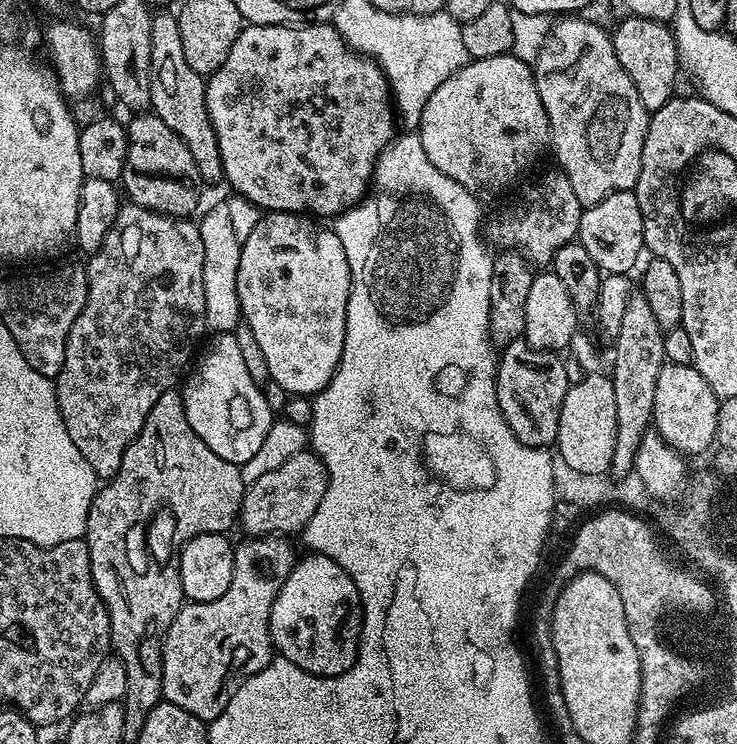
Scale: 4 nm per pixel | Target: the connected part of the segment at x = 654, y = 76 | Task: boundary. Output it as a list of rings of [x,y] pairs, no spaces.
[[[625,15],[625,20],[611,33],[614,54],[618,54],[618,62],[622,62],[622,70],[630,74],[630,82],[634,82],[634,90],[638,90],[638,98],[642,98],[642,106],[646,106],[649,114],[657,112],[666,102],[672,99],[676,88],[676,71],[682,68],[678,55],[677,37],[672,37],[667,23],[651,20],[645,16]]]

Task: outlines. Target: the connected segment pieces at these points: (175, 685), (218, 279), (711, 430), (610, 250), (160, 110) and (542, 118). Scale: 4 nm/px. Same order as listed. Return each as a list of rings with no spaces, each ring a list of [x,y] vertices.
[[[283,535],[244,538],[234,548],[234,570],[230,586],[226,586],[226,594],[214,602],[188,602],[180,609],[162,641],[162,690],[167,703],[182,706],[182,710],[200,720],[211,722],[218,718],[218,714],[222,714],[222,710],[226,710],[226,702],[230,702],[237,683],[258,674],[258,670],[274,659],[270,610],[274,606],[274,598],[278,598],[278,590],[282,590],[298,559],[298,553],[287,542]]]
[[[220,202],[214,205],[201,220],[198,220],[198,227],[202,234],[202,250],[204,251],[202,284],[206,290],[204,318],[207,327],[216,334],[235,333],[236,328],[242,322],[238,302],[238,258],[242,242],[234,234],[234,226],[230,226],[227,203]]]
[[[665,362],[658,374],[655,387],[652,424],[654,431],[676,452],[691,458],[704,452],[717,439],[720,397],[710,390],[706,378],[691,364]]]
[[[635,191],[615,192],[602,198],[602,202],[587,205],[580,213],[578,241],[586,248],[601,273],[631,273],[631,268],[636,263],[637,265],[641,263],[640,252],[645,251],[642,210],[638,210],[638,198]]]
[[[157,11],[152,17],[150,26],[150,102],[151,111],[182,142],[186,142],[186,150],[194,158],[198,166],[201,181],[224,180],[224,167],[218,150],[218,134],[214,134],[214,126],[210,122],[210,114],[206,110],[206,80],[190,70],[186,62],[186,54],[182,51],[182,34],[178,30],[177,13]]]
[[[508,53],[506,55],[494,55],[493,58],[484,58],[480,60],[472,60],[461,67],[458,71],[451,75],[446,81],[434,90],[426,106],[423,107],[422,118],[420,119],[420,127],[418,135],[422,142],[422,148],[426,151],[426,156],[438,167],[438,170],[446,174],[447,177],[454,178],[462,187],[470,189],[474,193],[482,192],[482,190],[500,190],[508,184],[512,184],[528,167],[532,164],[532,159],[539,154],[543,148],[547,149],[550,144],[550,133],[548,131],[548,115],[546,114],[546,106],[542,102],[542,98],[538,98],[538,86],[536,85],[536,74],[531,63],[528,64],[524,60],[519,60],[516,54]]]

